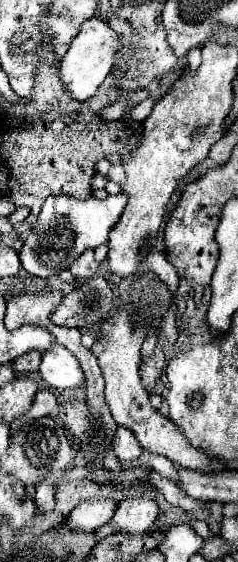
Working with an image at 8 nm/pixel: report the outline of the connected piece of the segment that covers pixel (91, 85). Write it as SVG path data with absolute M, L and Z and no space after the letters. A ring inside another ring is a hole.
M98 18L86 20L84 26L80 28L78 36L72 40L72 44L60 64L60 82L64 84L64 90L68 90L80 102L96 96L100 84L106 80L112 64L116 62L116 58L112 56L116 52L118 52L118 34L106 22L102 22Z

